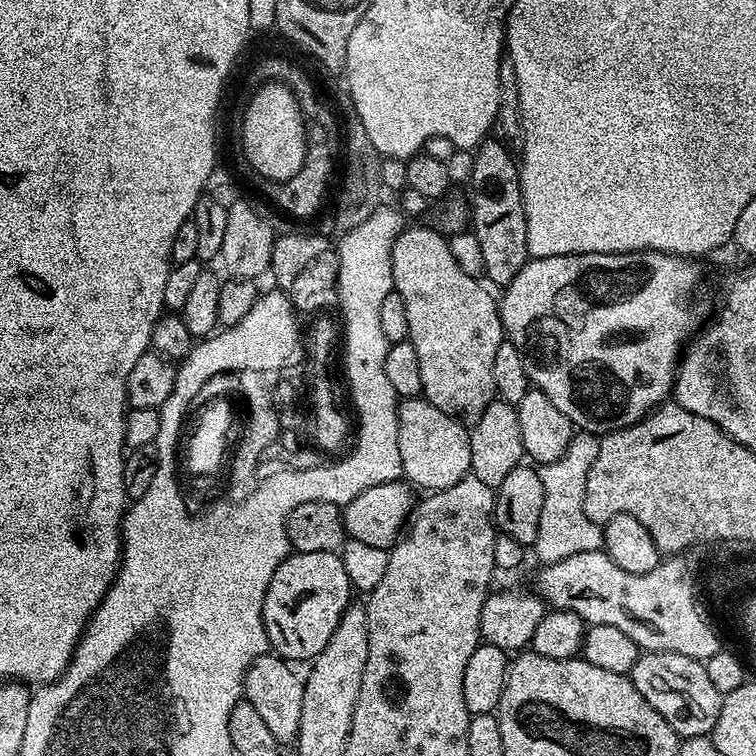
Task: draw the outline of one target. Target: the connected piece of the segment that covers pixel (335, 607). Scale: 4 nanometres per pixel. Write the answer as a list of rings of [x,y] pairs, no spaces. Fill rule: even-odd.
[[[293,551],[285,560],[280,561],[278,570],[274,570],[274,578],[270,578],[270,586],[262,602],[262,622],[266,626],[269,649],[289,662],[315,660],[318,654],[322,654],[326,642],[330,642],[330,634],[334,634],[353,596],[352,583],[350,578],[346,578],[346,569],[342,567],[342,562],[336,552]]]

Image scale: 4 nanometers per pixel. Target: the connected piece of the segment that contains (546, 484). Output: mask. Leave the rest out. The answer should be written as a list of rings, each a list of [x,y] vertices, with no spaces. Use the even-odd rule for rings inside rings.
[[[577,431],[572,437],[566,454],[562,454],[562,458],[545,464],[539,469],[544,501],[534,551],[541,565],[570,558],[570,554],[594,552],[604,547],[603,527],[590,522],[590,518],[586,518],[584,509],[586,474],[590,474],[590,466],[594,466],[594,458],[598,458],[599,445],[600,437],[595,432]]]

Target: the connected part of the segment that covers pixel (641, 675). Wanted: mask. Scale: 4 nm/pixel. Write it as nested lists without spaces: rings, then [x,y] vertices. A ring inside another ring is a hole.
[[[644,652],[637,655],[630,678],[638,694],[642,694],[642,698],[646,698],[646,702],[670,722],[677,736],[708,736],[714,722],[718,722],[722,693],[714,690],[714,682],[710,682],[701,661],[686,658],[686,654]]]

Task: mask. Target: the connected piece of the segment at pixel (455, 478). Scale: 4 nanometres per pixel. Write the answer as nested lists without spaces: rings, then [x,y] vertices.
[[[423,398],[401,399],[396,413],[398,454],[402,454],[403,479],[409,485],[424,488],[425,493],[437,492],[462,482],[471,473],[469,429],[461,421]]]

